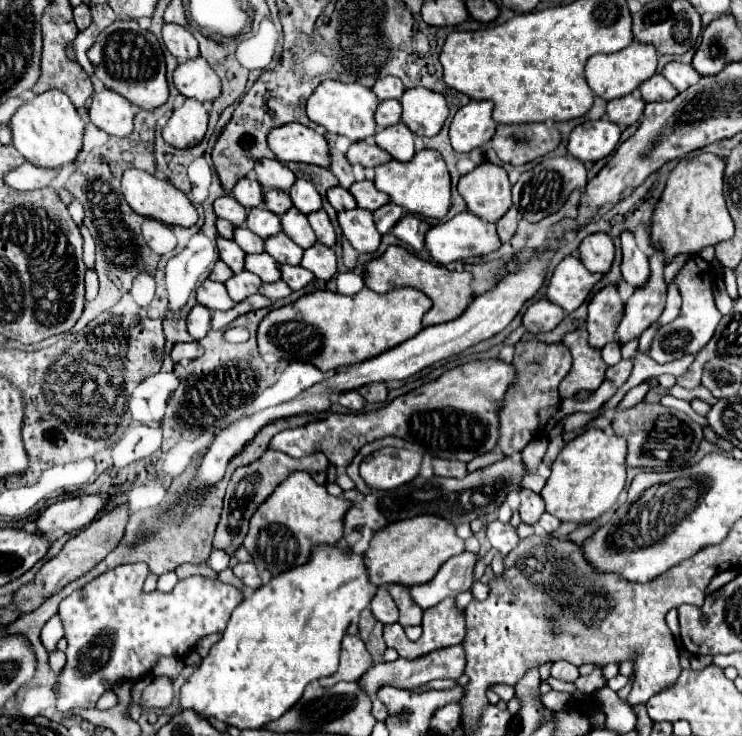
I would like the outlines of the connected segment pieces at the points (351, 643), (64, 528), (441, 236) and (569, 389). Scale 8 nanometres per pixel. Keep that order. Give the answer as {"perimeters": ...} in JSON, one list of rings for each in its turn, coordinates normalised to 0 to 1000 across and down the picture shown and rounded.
{"perimeters":[[[[466,861],[461,867],[461,889],[458,889],[458,905],[447,918],[431,921],[431,932],[450,932],[453,927],[480,927],[485,918],[501,905],[501,891],[493,883],[491,872],[482,864]]],[[[102,674],[92,679],[78,679],[70,688],[65,688],[49,707],[49,720],[67,731],[81,731],[86,726],[94,726],[100,720],[108,720],[119,715],[129,698],[143,688],[146,674]]],[[[620,288],[609,299],[604,299],[598,304],[588,304],[574,315],[574,337],[590,359],[604,359],[604,356],[615,356],[615,353],[625,353],[625,351],[636,351],[636,348],[652,348],[652,345],[666,342],[674,337],[674,323],[668,318],[666,304],[647,299],[644,293],[639,293],[633,288]]],[[[776,446],[771,451],[763,451],[757,467],[765,470],[765,476],[771,478],[774,495],[765,511],[755,519],[752,527],[755,539],[767,542],[784,530],[806,529],[815,515],[819,497],[811,489],[811,476],[798,473],[792,467],[792,448]]]]}

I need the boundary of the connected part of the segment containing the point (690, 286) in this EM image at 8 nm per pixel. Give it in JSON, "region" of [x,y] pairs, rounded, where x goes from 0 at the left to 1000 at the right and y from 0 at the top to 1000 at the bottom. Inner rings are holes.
{"region":[[[933,348],[922,364],[911,372],[908,378],[916,399],[919,399],[919,421],[916,421],[916,429],[911,435],[906,435],[903,440],[892,443],[879,465],[879,473],[876,473],[876,484],[895,495],[895,492],[906,492],[911,486],[919,486],[925,481],[941,481],[951,467],[954,462],[960,459],[973,427],[968,424],[968,418],[962,416],[962,402],[960,402],[960,370],[957,370],[957,361],[951,353],[941,351],[941,348]]]}

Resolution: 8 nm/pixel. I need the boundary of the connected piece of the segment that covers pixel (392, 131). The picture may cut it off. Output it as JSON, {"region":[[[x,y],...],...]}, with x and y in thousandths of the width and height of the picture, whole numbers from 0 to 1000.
{"region":[[[542,166],[509,177],[504,188],[515,204],[520,204],[528,215],[539,220],[550,220],[558,212],[558,182],[550,174],[544,174]]]}

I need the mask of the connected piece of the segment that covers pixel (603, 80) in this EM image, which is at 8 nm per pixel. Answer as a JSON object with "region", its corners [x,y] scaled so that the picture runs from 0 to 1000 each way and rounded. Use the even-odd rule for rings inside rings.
{"region":[[[852,57],[846,65],[830,73],[801,73],[798,79],[792,79],[790,109],[792,109],[792,117],[803,125],[803,130],[814,136],[838,133],[854,125],[863,111],[873,109],[884,98],[884,84],[887,84],[887,73],[884,73],[884,65],[879,65],[879,60]]]}

